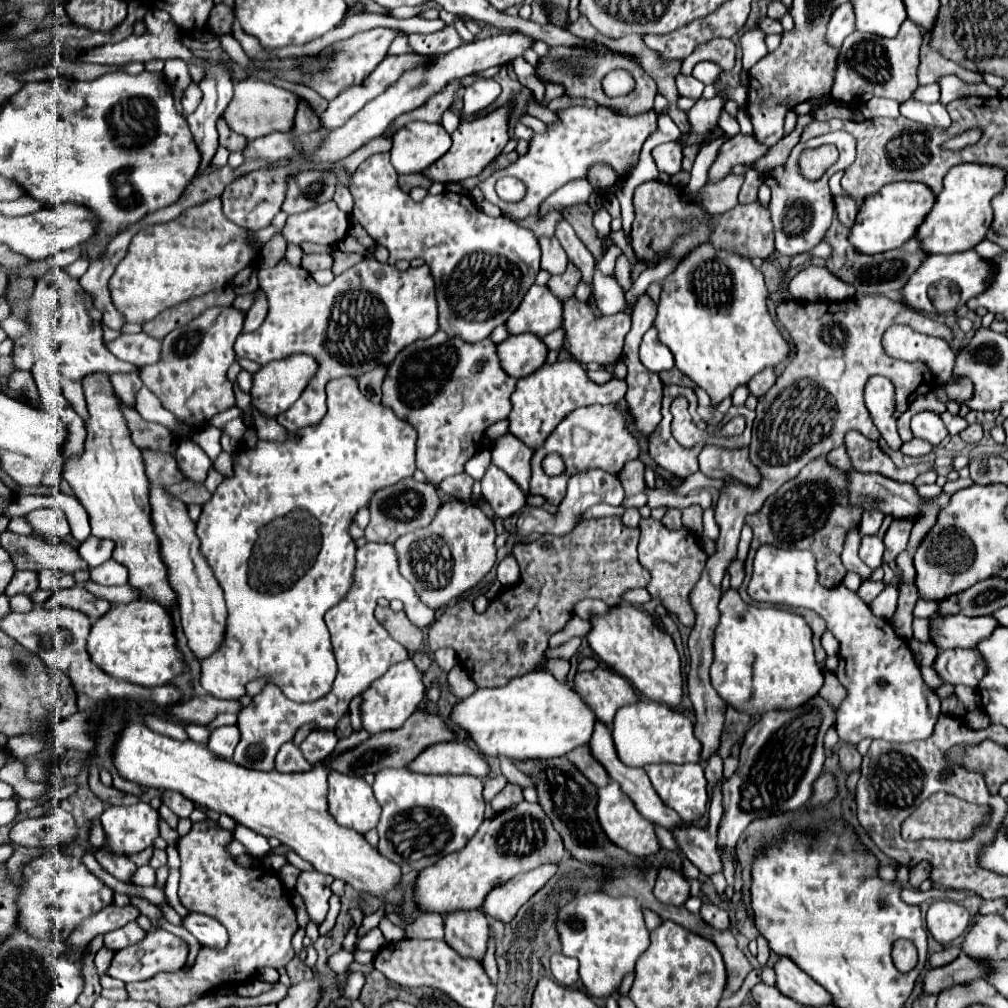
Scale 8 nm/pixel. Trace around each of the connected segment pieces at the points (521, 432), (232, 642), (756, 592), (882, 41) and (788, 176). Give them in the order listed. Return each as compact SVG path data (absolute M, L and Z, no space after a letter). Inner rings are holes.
M564 359L552 365L542 365L528 377L518 379L516 391L512 393L512 413L510 413L510 433L514 433L520 441L524 441L530 449L538 449L546 437L556 429L556 425L574 409L584 405L608 405L618 403L626 395L626 381L612 379L604 385L598 385L588 379L586 369L574 361Z
M354 377L328 381L326 395L328 413L320 423L300 429L296 433L298 441L258 439L254 449L238 447L234 475L218 485L196 525L200 549L224 589L228 607L226 639L214 655L202 661L200 679L202 687L218 699L244 697L246 683L258 677L268 677L296 703L310 703L330 693L336 659L324 613L338 605L352 585L356 543L348 527L354 523L358 509L366 507L378 489L412 477L416 471L414 449L418 435L408 421L398 419L390 407L370 403L360 393Z
M762 545L754 557L748 595L756 602L812 609L826 621L828 631L838 639L840 653L836 677L846 687L846 697L836 717L836 731L842 741L860 743L870 737L910 743L932 735L940 717L940 699L924 683L908 641L898 637L888 621L874 617L870 607L860 601L854 591L844 585L832 589L822 587L818 583L816 559L810 551Z
M910 19L902 23L896 37L886 39L870 33L852 33L840 47L838 71L832 87L832 97L848 107L860 107L872 97L888 97L898 103L908 101L918 89L918 49L922 43L922 31Z
M836 131L836 133L828 133L828 135L822 135L822 137L814 137L810 139L808 143L798 143L790 157L788 157L788 163L782 165L782 167L776 167L772 169L766 177L764 177L764 183L772 189L772 199L770 199L770 213L772 213L772 223L774 223L774 235L776 235L776 251L780 255L786 255L786 257L794 257L798 253L806 253L810 251L812 247L816 247L830 223L832 223L832 215L834 215L834 201L832 201L832 195L830 195L830 189L828 189L828 179L840 171L840 169L846 169L852 161L854 161L854 155L856 155L856 141L852 135L848 133L842 133L842 131ZM826 143L834 143L838 153L840 153L840 159L818 179L818 181L808 181L806 177L802 177L800 173L800 167L798 167L798 159L800 159L800 153L804 149L816 149L820 145L826 145Z

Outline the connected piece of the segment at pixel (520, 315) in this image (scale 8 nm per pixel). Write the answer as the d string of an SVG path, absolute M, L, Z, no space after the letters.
M534 283L506 325L512 335L534 333L544 337L554 331L552 327L562 325L562 301L558 301L546 285Z

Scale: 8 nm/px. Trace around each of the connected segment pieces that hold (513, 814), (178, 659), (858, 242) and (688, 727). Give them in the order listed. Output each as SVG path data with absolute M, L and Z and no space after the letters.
M522 801L520 805L486 819L464 849L426 867L416 881L416 901L420 909L436 911L440 915L458 909L480 909L494 887L544 863L558 863L562 855L562 839L554 831L552 821L544 815L542 807L538 803Z
M136 599L112 607L92 625L86 649L90 653L90 659L104 673L142 687L166 685L172 677L186 671L186 665L182 663L182 653L176 645L172 617L156 601Z
M890 183L882 187L880 193L864 199L862 209L856 217L856 225L850 233L850 243L866 255L896 249L916 235L918 225L922 225L926 213L930 213L930 209L934 207L934 201L936 195L924 183Z
M640 701L618 709L612 725L612 737L620 761L630 767L644 767L648 763L700 763L702 745L694 735L692 721L664 703Z

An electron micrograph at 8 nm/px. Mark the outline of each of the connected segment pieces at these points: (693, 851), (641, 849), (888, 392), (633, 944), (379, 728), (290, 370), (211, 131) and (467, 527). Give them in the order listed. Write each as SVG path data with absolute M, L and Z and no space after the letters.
M720 781L712 787L709 827L706 831L700 827L672 831L678 839L678 845L682 847L684 855L708 877L714 873L722 873L722 869L724 869L720 855L718 855L718 825L722 819L722 783L724 781Z
M610 781L606 787L598 789L598 797L600 797L600 799L598 799L598 807L596 807L598 819L600 819L600 825L602 825L604 833L610 837L612 843L620 845L620 847L626 849L628 853L642 855L642 857L646 857L646 855L656 855L656 853L660 851L660 841L658 841L658 837L656 837L654 823L650 823L648 819L644 819L644 817L636 811L634 803L632 803L626 795L622 795L622 789L620 789L618 783Z
M880 375L870 377L866 385L866 407L878 431L888 441L888 445L892 449L898 449L902 445L902 439L896 431L896 419L892 417L896 409L894 385L886 377L880 377Z
M602 891L576 895L556 913L556 929L562 953L576 957L582 965L582 983L594 997L610 997L622 983L622 977L634 969L636 959L648 949L648 929L642 907L634 897L610 897Z
M406 659L398 665L392 665L384 673L384 677L374 681L374 685L370 685L370 689L366 689L362 693L362 697L364 697L362 723L364 723L366 731L374 735L374 733L398 729L416 711L416 707L424 699L424 693L426 693L426 687L422 683L422 671L416 669L412 659Z
M296 353L296 355L290 355L282 361L274 361L274 363L264 365L254 375L254 387L250 391L252 405L258 407L266 417L280 415L282 411L286 411L300 397L300 393L306 389L306 385L316 375L316 371L318 371L318 361L310 355L304 355L304 353Z
M214 67L208 77L200 81L200 89L204 93L200 107L186 117L194 141L202 151L202 165L206 165L218 149L216 121L220 119L226 105L230 103L230 97L234 95L232 87L234 83L230 79L230 73L224 67Z
M454 501L444 503L428 527L400 537L394 543L394 549L398 553L402 577L414 585L420 601L438 609L448 605L454 597L460 597L464 591L476 587L488 575L496 563L494 539L494 521L480 507Z

